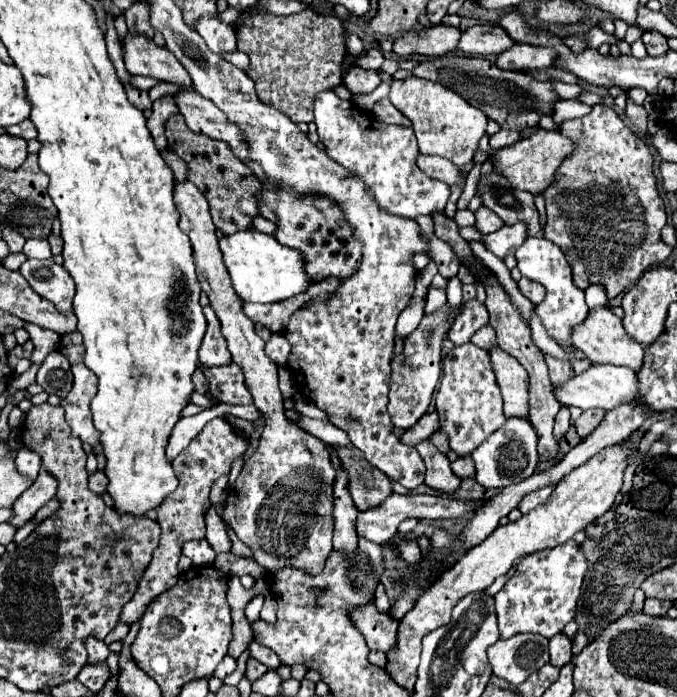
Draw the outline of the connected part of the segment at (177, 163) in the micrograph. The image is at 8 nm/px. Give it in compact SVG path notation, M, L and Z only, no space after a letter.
M161 152L161 158L169 164L169 168L173 170L173 176L175 176L175 180L185 180L187 178L187 164L175 154L175 152Z

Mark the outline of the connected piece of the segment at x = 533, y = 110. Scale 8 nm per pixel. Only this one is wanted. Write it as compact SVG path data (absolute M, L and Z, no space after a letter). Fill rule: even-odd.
M447 54L441 58L429 58L419 62L413 70L415 76L445 84L455 90L475 108L481 108L489 120L495 120L501 128L507 130L525 130L539 126L541 116L555 114L555 102L561 100L553 88L553 84L539 82L523 72L507 72L495 66L495 56L455 56Z

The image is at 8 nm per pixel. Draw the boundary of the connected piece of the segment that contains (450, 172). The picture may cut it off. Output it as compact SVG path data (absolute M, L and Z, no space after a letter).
M419 154L417 156L417 166L427 176L433 176L435 180L441 180L441 182L445 182L449 186L463 182L457 166L451 160L445 160L441 156L425 156L425 154Z

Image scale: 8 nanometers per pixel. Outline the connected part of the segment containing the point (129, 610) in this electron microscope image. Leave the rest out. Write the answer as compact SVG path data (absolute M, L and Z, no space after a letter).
M215 418L209 424L205 424L205 428L199 432L199 436L173 460L173 470L175 470L175 476L179 478L179 486L157 508L157 514L159 514L157 522L161 526L161 542L153 552L151 564L147 566L147 570L141 576L141 582L137 586L133 600L129 604L125 604L125 608L121 612L121 622L125 622L127 626L135 624L143 616L143 612L151 604L151 600L157 598L159 594L163 594L165 590L169 590L177 582L177 576L179 576L177 562L181 558L181 546L187 540L205 538L205 512L209 508L211 484L219 476L229 474L231 462L237 456L245 454L245 450L247 450L247 442L235 434L235 428L227 420Z

